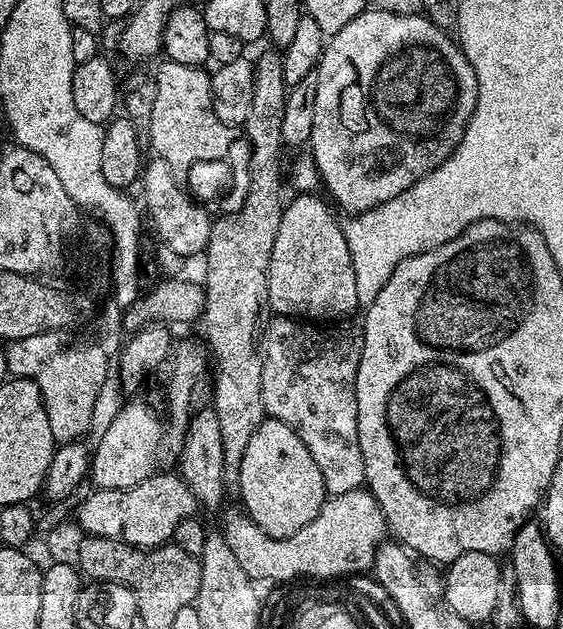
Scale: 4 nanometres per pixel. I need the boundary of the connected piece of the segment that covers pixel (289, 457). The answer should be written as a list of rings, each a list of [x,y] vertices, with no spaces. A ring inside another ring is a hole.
[[[266,417],[260,423],[260,427],[256,427],[252,439],[248,439],[248,447],[244,447],[244,459],[240,459],[236,489],[237,492],[242,492],[246,516],[251,517],[263,531],[273,537],[296,535],[300,527],[308,527],[308,523],[316,519],[320,507],[328,496],[324,479],[320,475],[320,467],[316,467],[316,459],[312,459],[312,454],[308,447],[304,447],[300,435],[296,435],[296,431],[288,427],[288,423],[280,423],[271,417]]]

